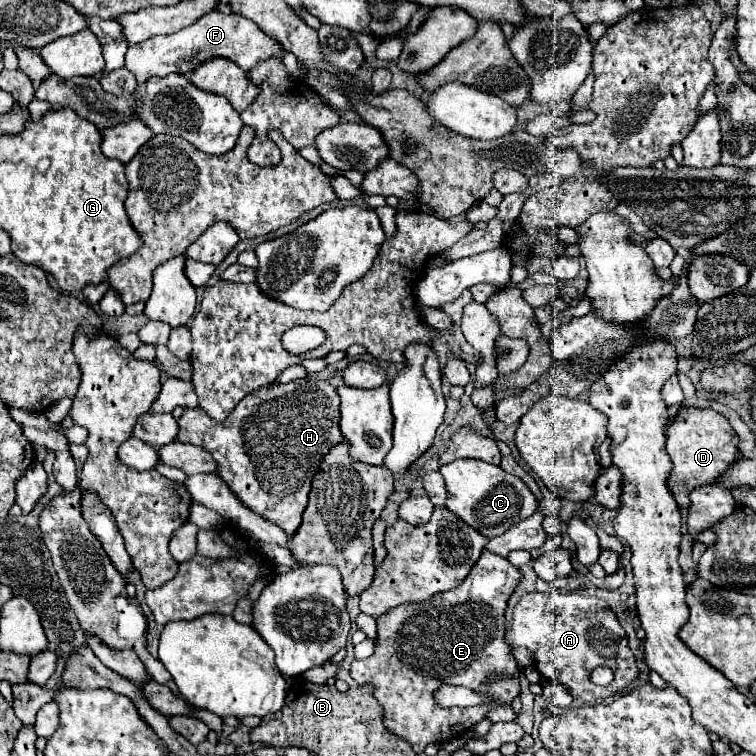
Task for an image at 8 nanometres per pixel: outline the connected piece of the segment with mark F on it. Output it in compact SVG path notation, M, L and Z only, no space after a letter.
M212 10L176 34L154 36L148 38L146 42L132 44L130 50L126 52L126 68L134 72L138 84L142 84L150 76L166 76L172 72L186 74L194 70L194 66L216 56L228 58L244 70L252 70L254 66L258 66L260 60L282 58L284 54L286 54L284 46L276 42L272 36L268 36L266 32L262 32L252 20L240 14L224 14L220 10Z

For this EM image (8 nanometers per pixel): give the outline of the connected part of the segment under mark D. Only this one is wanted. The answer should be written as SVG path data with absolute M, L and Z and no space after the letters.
M682 408L668 426L666 436L666 452L674 464L668 482L678 506L688 506L688 494L694 488L716 484L718 476L722 476L738 460L738 434L732 430L730 422L714 410Z

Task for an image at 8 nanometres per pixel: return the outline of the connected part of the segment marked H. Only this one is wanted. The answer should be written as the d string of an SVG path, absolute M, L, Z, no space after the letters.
M302 378L254 390L224 422L210 418L198 406L186 408L178 420L178 440L208 450L216 462L216 474L246 506L294 534L322 458L344 440L338 422L336 388L326 380Z

